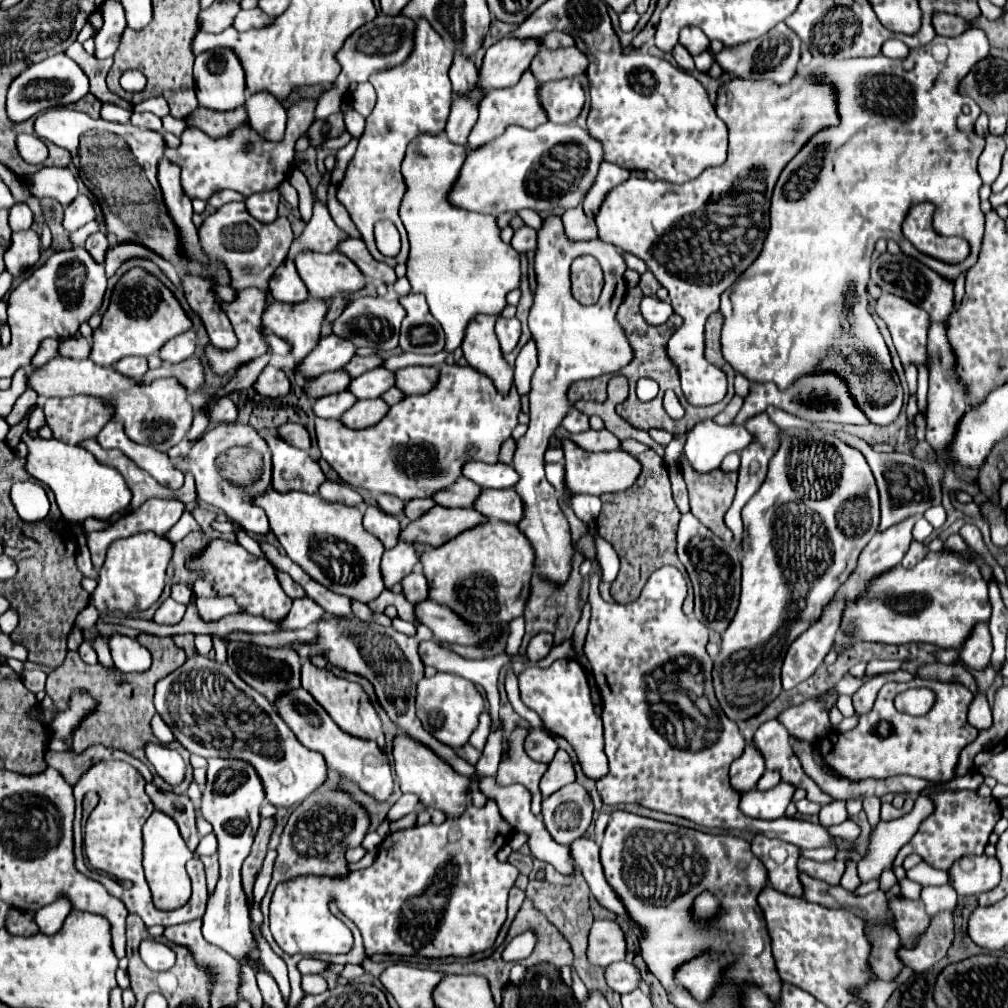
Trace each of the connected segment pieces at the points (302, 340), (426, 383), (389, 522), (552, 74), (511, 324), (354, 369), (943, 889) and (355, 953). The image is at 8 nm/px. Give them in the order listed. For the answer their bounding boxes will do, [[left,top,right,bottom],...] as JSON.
[[263,298,329,360],[395,366,439,394],[363,506,401,550],[529,46,587,82],[495,318,521,354],[343,356,383,378],[921,884,957,916],[329,917,365,964]]

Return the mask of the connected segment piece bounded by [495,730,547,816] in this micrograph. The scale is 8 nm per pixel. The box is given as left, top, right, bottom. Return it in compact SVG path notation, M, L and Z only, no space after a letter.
M515 730L509 734L511 740L511 752L507 752L507 760L501 760L499 772L495 778L499 778L499 784L523 784L531 792L531 810L533 814L541 814L541 792L539 792L539 780L543 772L547 770L547 764L531 760L523 750L523 740L527 732Z

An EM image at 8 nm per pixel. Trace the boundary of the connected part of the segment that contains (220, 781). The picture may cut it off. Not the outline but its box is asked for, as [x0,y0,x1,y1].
[199,758,263,964]

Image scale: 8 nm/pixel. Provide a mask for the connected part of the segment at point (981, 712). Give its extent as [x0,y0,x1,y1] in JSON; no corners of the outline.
[969,698,991,730]

